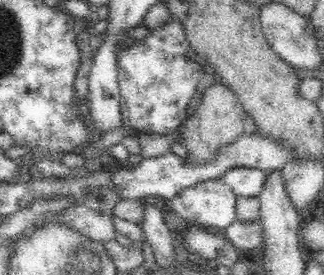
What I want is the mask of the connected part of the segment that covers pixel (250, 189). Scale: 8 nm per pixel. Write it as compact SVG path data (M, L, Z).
M236 166L224 170L219 179L223 181L238 197L258 196L264 185L264 171L249 168L248 166Z

